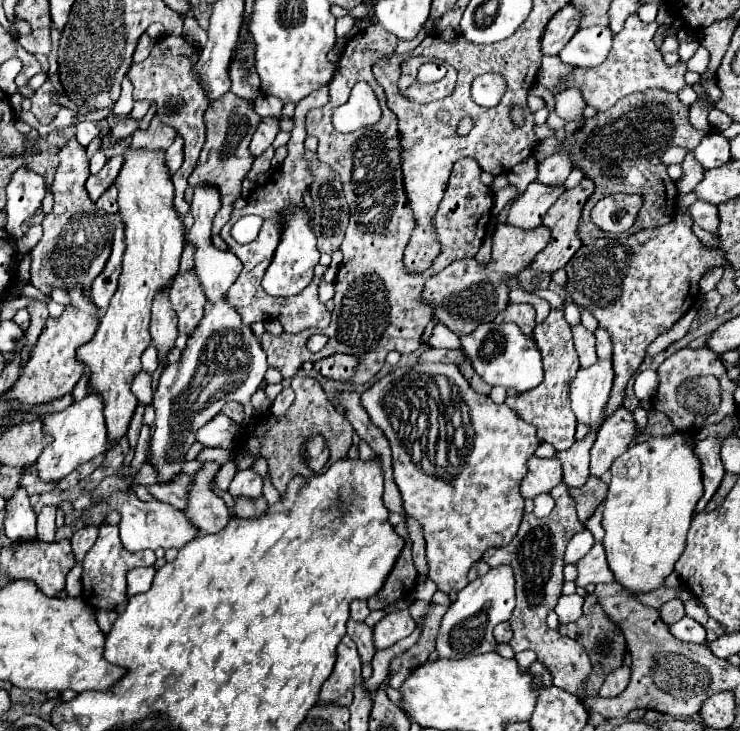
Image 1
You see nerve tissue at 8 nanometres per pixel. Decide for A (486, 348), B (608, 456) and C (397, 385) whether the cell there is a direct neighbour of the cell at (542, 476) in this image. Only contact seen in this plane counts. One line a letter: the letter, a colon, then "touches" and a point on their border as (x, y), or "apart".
A: apart
B: apart
C: touches (524, 476)

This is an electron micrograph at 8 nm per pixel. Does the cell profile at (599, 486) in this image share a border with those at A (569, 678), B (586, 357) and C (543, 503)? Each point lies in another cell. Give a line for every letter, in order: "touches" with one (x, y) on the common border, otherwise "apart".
A: touches (574, 505)
B: apart
C: apart

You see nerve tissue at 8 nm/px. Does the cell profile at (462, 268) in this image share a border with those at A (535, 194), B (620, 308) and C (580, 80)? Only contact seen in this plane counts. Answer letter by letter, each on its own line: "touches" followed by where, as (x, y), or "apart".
A: touches (522, 227)
B: apart
C: apart

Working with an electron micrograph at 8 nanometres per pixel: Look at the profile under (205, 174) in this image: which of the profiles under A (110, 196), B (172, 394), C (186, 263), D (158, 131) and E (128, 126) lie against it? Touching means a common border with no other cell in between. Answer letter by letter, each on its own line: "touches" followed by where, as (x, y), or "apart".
A: apart
B: touches (220, 202)
C: apart
D: apart
E: apart

